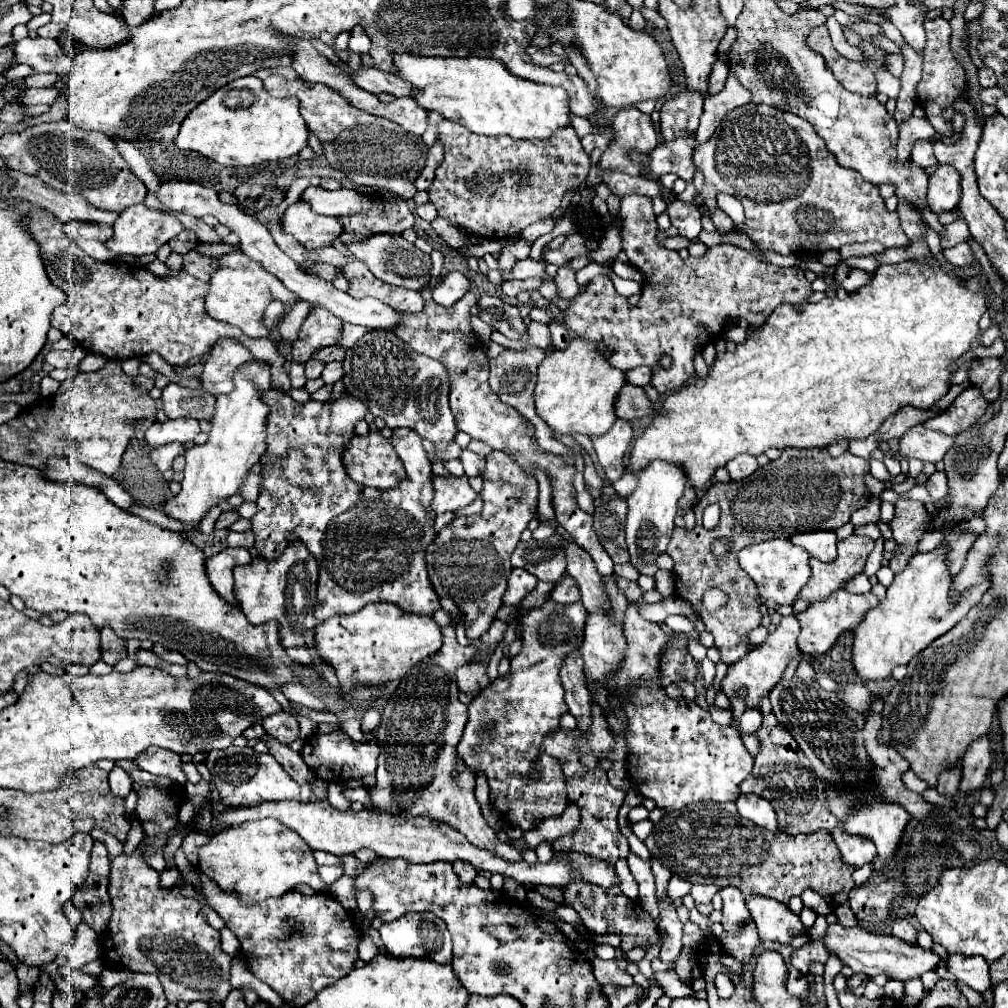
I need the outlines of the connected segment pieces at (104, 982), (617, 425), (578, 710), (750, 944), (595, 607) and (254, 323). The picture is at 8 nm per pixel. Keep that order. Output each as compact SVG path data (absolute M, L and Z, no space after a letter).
M110 966L106 967L98 978L99 987L108 993L115 985L125 983L129 979L134 977L134 972L127 969L116 969L110 970Z
M615 419L613 429L599 437L591 437L593 449L609 481L617 481L625 473L625 453L633 439L633 427L625 419Z
M579 651L567 655L565 665L561 669L561 679L565 687L565 703L569 707L569 713L575 715L577 727L585 731L591 725L591 699L583 679L583 659Z
M751 917L747 919L747 925L743 925L743 933L739 933L739 937L731 937L731 933L723 933L721 945L725 953L735 957L737 961L743 961L743 963L749 961L751 951L759 945L759 935L755 933L755 923L751 921Z
M565 543L567 549L567 573L577 581L579 589L581 589L581 603L585 605L585 609L589 613L599 613L599 609L607 609L607 593L603 593L603 581L599 577L599 573L595 573L595 563L591 561L591 557L587 557L587 551L579 549L579 545L575 543Z
M241 251L219 257L219 269L211 275L209 293L205 297L205 309L213 319L239 327L247 337L267 337L269 331L263 327L261 319L265 307L273 300L282 301L289 313L297 297L277 277L267 273L259 263L251 261Z

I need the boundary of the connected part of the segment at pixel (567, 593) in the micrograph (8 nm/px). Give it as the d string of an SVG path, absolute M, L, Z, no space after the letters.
M563 577L553 589L549 599L553 599L555 603L563 603L563 605L575 603L579 601L579 589L575 589L575 581L571 581L571 577Z

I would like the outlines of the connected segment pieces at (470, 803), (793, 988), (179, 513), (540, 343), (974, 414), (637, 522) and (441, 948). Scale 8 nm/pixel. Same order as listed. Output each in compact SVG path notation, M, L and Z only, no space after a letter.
M455 627L443 629L443 647L423 659L401 679L395 695L381 713L377 727L377 745L381 747L377 785L371 791L375 809L385 813L399 813L405 817L431 817L443 821L463 833L467 841L479 849L491 849L507 861L523 861L521 853L509 843L497 839L497 833L487 825L481 807L473 795L475 771L463 765L457 753L459 737L467 723L467 707L459 701L459 687L455 685L455 671L461 665L475 661L477 647L463 647L457 643Z
M785 958L785 960L787 965L789 965L789 977L786 983L787 990L791 992L792 995L797 995L798 997L801 997L801 1001L803 1001L804 1004L807 1001L807 977L803 977L800 972L790 964L790 958Z
M251 359L233 373L233 385L235 389L231 393L217 395L207 443L195 445L185 453L187 467L183 471L185 479L181 481L181 493L165 503L165 513L173 519L185 523L201 521L219 499L227 499L229 495L237 493L245 473L259 461L267 447L265 437L269 405L261 397L271 389L271 365L267 361Z
M531 321L527 331L529 331L529 343L515 343L513 349L525 349L529 345L535 345L535 347L541 347L541 349L551 347L551 333L549 333L549 327L545 323Z
M967 387L955 399L955 403L945 409L945 413L925 421L925 427L943 431L947 435L957 435L967 427L971 427L979 417L983 417L987 407L989 407L989 401L983 397L983 393L979 393L979 389L975 387Z
M651 461L651 465L637 471L637 487L627 497L627 521L625 535L627 547L631 555L631 565L639 567L641 563L655 563L655 559L667 549L673 531L673 519L679 509L679 499L685 495L685 489L691 487L687 481L687 473L683 473L681 465L671 465L667 461Z
M407 913L395 921L383 923L379 935L393 957L425 957L435 963L451 963L451 935L443 919L433 913Z

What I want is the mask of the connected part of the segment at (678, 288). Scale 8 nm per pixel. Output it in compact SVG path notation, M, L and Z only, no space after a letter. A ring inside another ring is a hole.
M623 197L621 217L623 241L635 245L635 253L631 251L631 255L647 257L647 263L653 263L653 279L657 283L645 283L639 303L623 311L623 301L599 297L599 279L593 279L569 299L563 311L563 325L589 341L603 339L607 349L615 351L609 363L617 369L629 371L639 365L649 365L653 369L651 385L659 393L677 391L695 379L695 351L723 337L729 319L745 319L749 325L759 327L777 305L799 305L813 295L811 281L803 275L803 269L761 263L755 255L731 243L713 245L703 257L681 259L677 251L669 251L657 243L657 223L649 197ZM663 355L673 359L669 369L659 369Z

